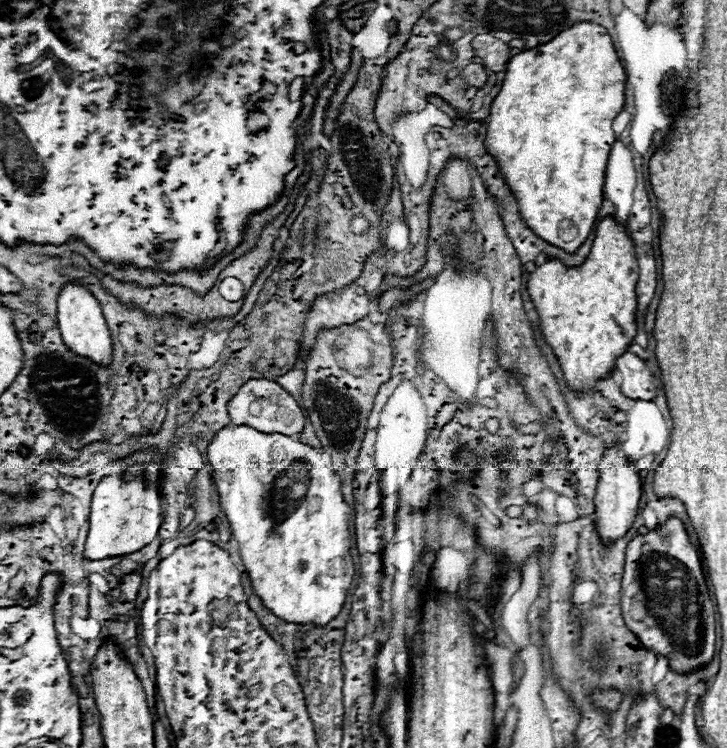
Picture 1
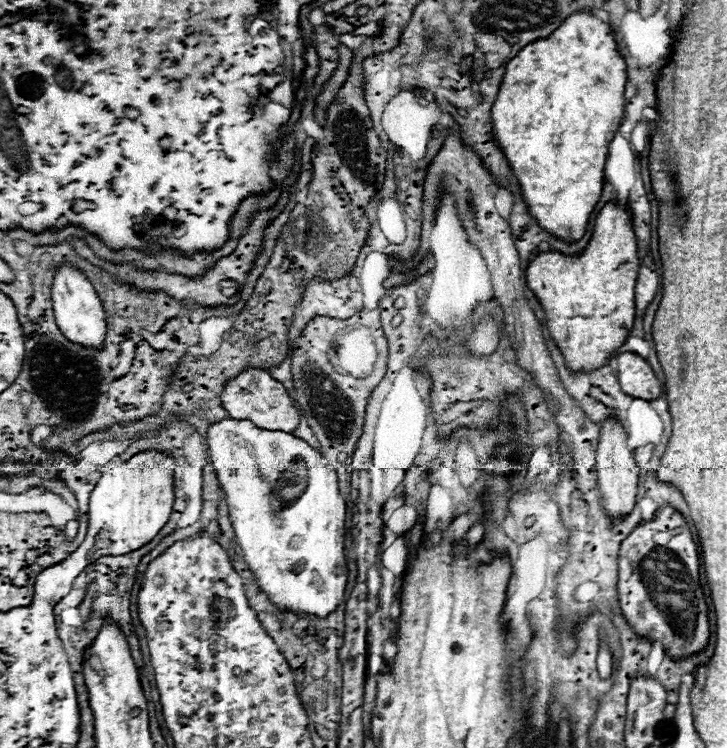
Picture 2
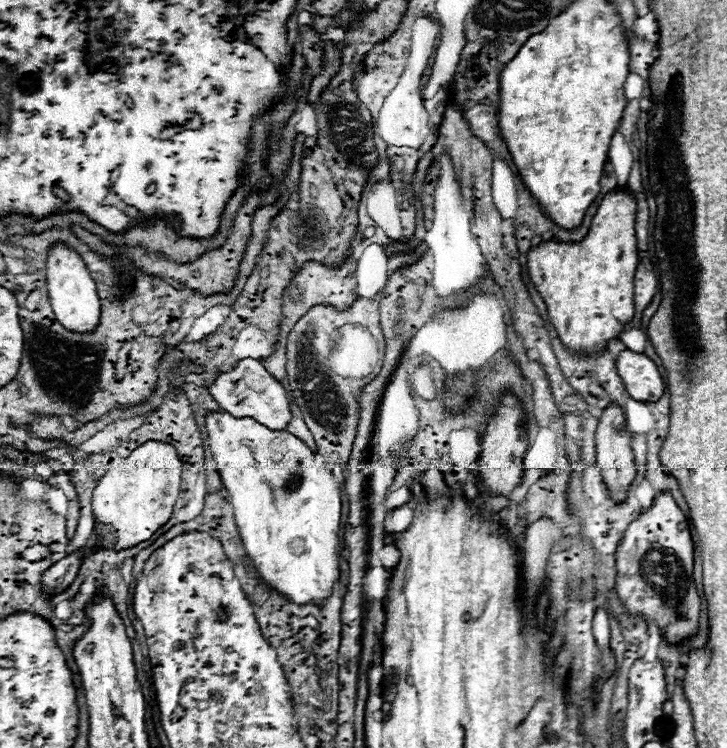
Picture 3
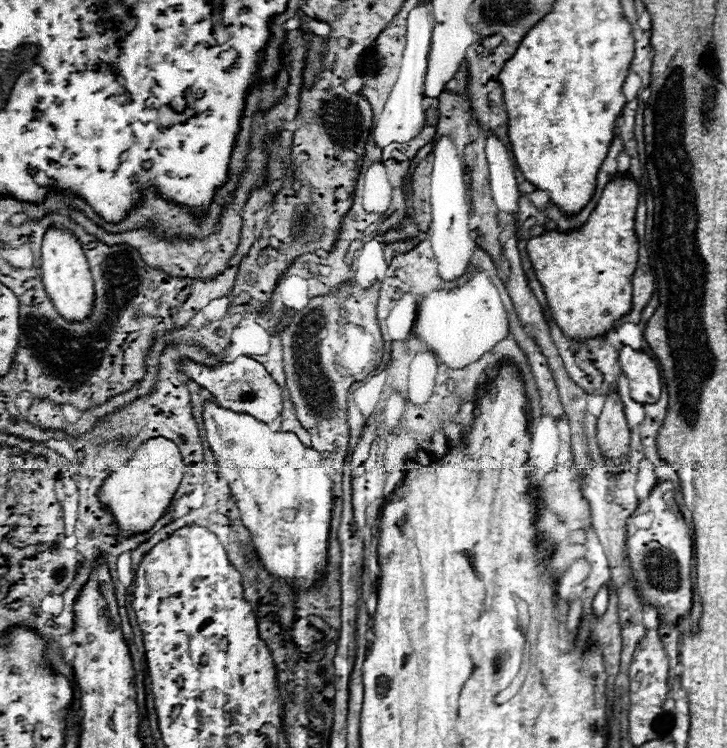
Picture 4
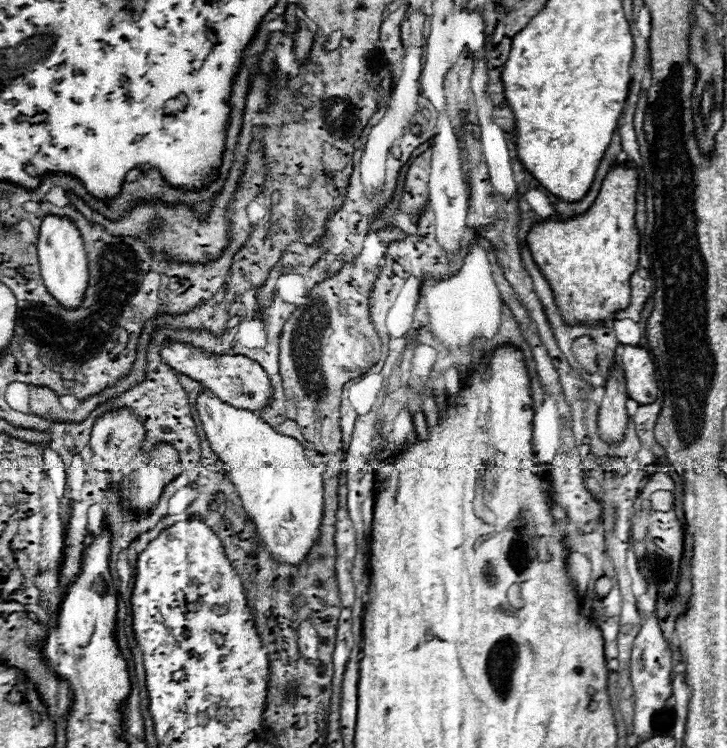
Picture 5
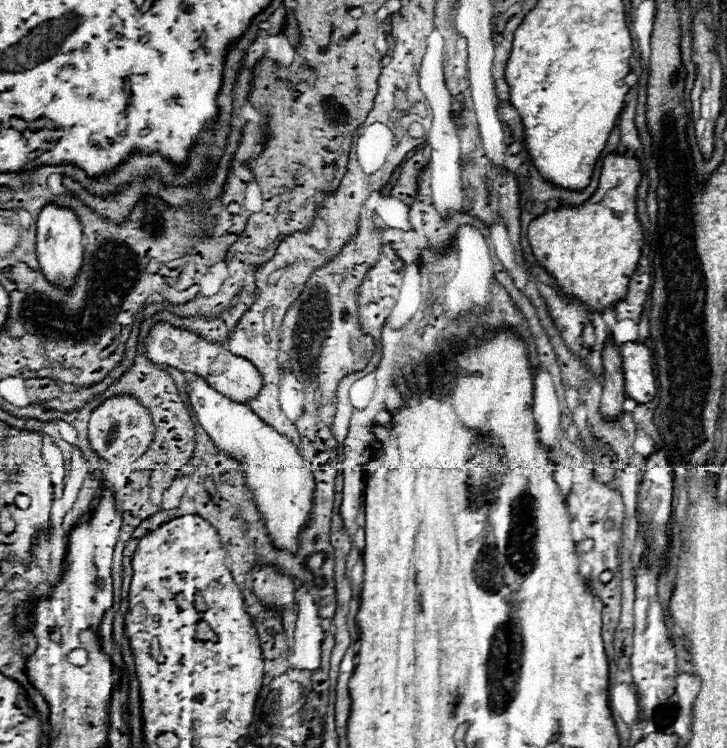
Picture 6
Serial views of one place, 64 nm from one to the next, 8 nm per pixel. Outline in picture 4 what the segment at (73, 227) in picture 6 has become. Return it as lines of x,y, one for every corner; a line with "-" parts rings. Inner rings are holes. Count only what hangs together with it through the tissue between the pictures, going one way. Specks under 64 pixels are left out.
56,226
44,232
42,248
40,248
40,270
42,270
44,288
62,316
66,316
68,320
82,320
90,314
92,300
94,300
94,282
90,276
90,268
82,244
72,232

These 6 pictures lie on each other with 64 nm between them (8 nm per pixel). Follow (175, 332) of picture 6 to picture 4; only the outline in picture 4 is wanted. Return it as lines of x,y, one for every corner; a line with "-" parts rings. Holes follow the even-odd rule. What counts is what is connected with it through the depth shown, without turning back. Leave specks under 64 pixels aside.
238,356
234,362
216,364
216,366
204,366
204,364
198,364
198,362
186,358
186,360
178,362
178,366
190,380
194,380
200,386
204,386
206,390
210,390
210,394
216,398
216,402
222,404
224,408
230,408
234,412
246,412
266,424
272,422
276,416
280,416
282,390
272,380
272,376
264,370
264,366
248,356

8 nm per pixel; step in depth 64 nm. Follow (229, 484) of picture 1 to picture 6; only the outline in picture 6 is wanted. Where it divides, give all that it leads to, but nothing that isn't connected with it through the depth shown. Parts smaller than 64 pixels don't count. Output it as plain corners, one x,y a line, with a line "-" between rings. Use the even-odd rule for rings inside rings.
196,374
186,376
188,402
196,412
198,422
210,434
214,444
224,450
230,458
238,460
244,470
246,484
252,488
254,502
264,516
268,536
274,546
288,550
296,548
298,530
308,520
308,510
312,506
314,478
310,468
304,466
296,446
266,422
262,422
246,404
234,402
228,396
212,388
204,378

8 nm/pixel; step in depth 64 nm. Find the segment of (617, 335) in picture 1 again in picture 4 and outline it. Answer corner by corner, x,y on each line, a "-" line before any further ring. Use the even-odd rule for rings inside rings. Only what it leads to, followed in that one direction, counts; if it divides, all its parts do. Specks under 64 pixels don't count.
630,174
614,176
602,190
602,196
594,208
594,212
588,216
588,220
574,230
568,232
542,232
536,238
528,240
528,256
532,262
532,268
542,282
542,288
546,292
546,300
550,304
552,316
556,324
562,328
566,336
572,338
592,338
606,334
612,330
624,314
630,312
632,304
632,274
638,266
638,236
634,230
634,214
638,204
638,184

